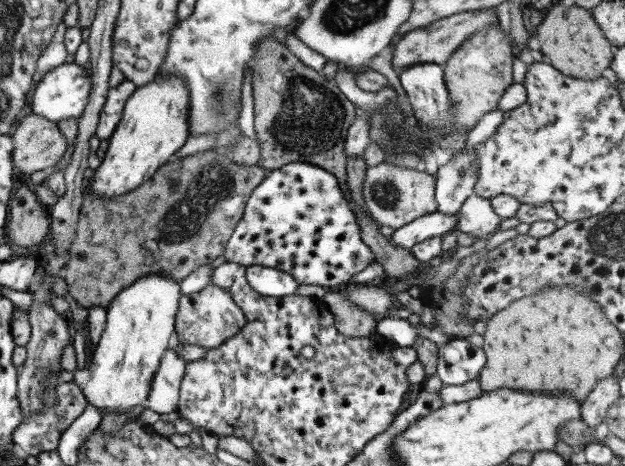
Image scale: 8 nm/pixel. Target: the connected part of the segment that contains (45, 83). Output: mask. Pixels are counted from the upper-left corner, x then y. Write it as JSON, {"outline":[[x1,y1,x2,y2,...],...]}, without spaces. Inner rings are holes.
{"outline":[[62,63,46,71,35,84,30,98,30,113,57,123,61,119,77,119,86,106,91,89,90,73,87,66,78,63]]}

